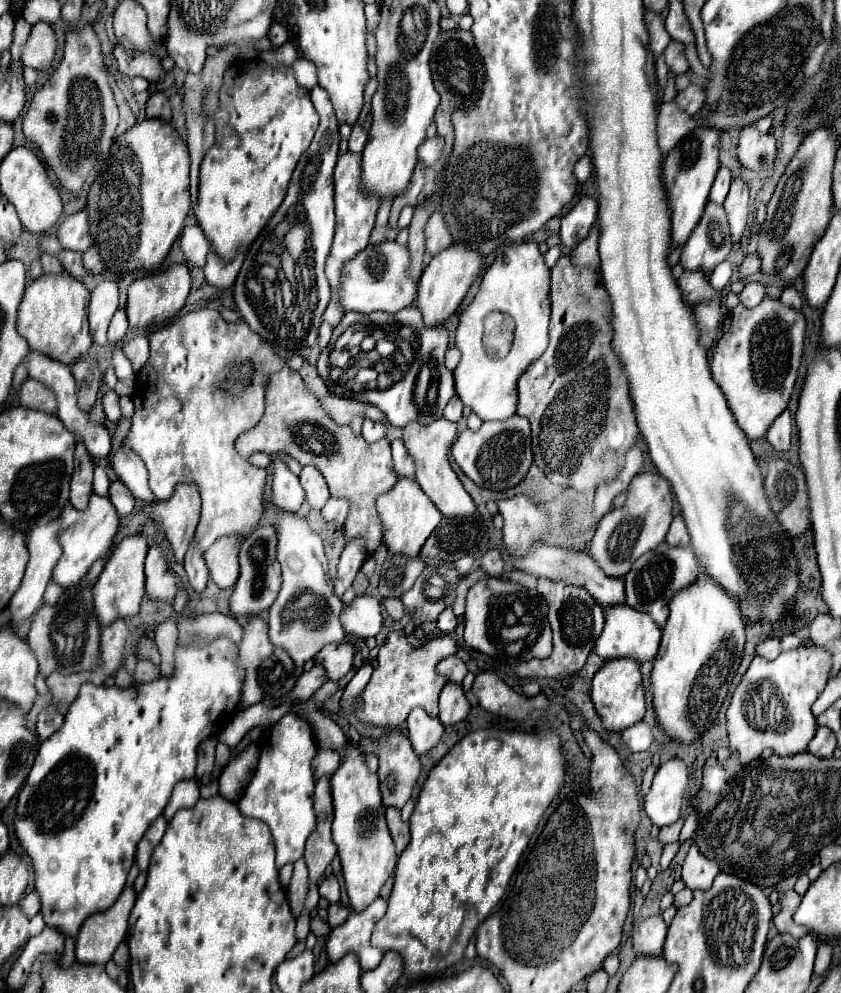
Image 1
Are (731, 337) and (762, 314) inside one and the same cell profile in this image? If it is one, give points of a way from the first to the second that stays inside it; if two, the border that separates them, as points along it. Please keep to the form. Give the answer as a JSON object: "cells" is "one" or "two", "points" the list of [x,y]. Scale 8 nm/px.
{"cells":"one","points":[[736,336]]}

